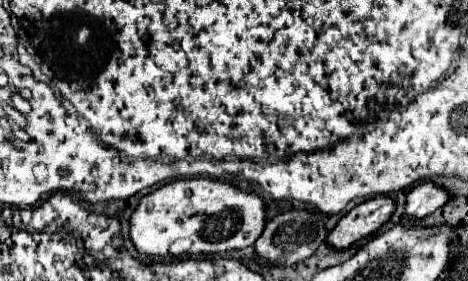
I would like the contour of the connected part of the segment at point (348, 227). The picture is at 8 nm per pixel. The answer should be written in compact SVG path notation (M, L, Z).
M377 196L357 204L349 214L345 214L337 226L329 232L327 242L335 250L345 250L357 240L377 232L395 212L395 200L387 196Z

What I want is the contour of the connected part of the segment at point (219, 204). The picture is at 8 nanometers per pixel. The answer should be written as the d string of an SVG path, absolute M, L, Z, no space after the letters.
M211 178L175 180L175 182L169 182L157 190L153 190L151 194L147 194L141 200L141 204L137 206L137 210L131 216L131 240L137 248L137 252L147 254L147 256L170 256L170 246L177 241L183 246L187 241L193 242L187 254L215 254L215 252L253 246L255 240L261 236L265 222L267 222L265 204L253 192L243 192L229 182L211 180Z

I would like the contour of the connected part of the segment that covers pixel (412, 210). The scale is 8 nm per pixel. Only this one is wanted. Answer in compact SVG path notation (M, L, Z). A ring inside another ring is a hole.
M427 180L427 182L417 184L417 186L409 192L407 204L405 204L405 212L407 212L409 216L425 218L425 216L433 214L437 208L441 208L443 204L447 204L449 198L451 198L451 194L449 194L443 186Z

